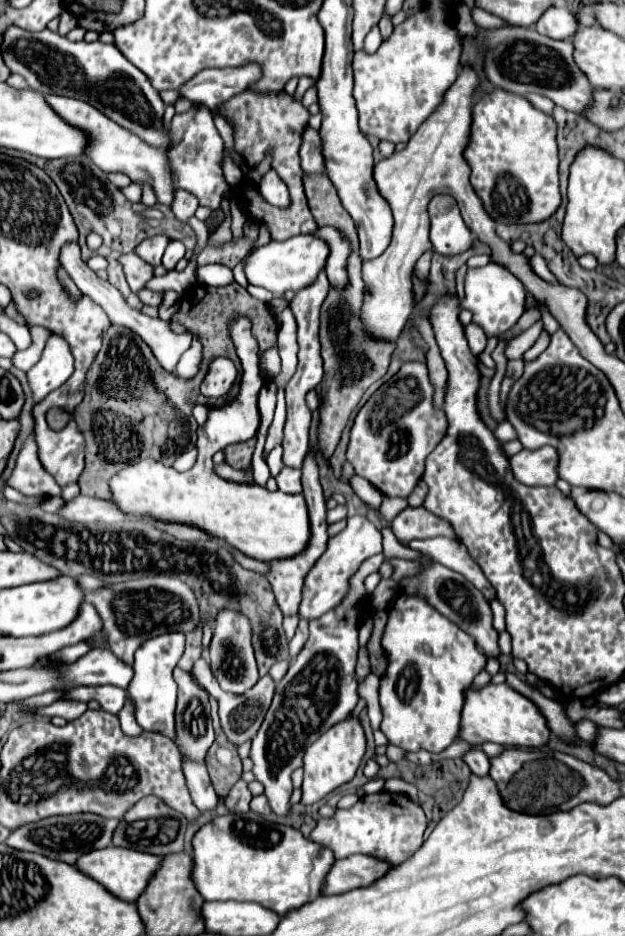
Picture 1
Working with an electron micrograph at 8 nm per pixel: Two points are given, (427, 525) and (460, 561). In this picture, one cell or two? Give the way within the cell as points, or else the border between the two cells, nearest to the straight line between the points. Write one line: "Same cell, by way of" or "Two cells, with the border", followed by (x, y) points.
Two cells, with the border (409, 545), (409, 542), (412, 542), (416, 539), (427, 539), (434, 538), (437, 536), (458, 539)

